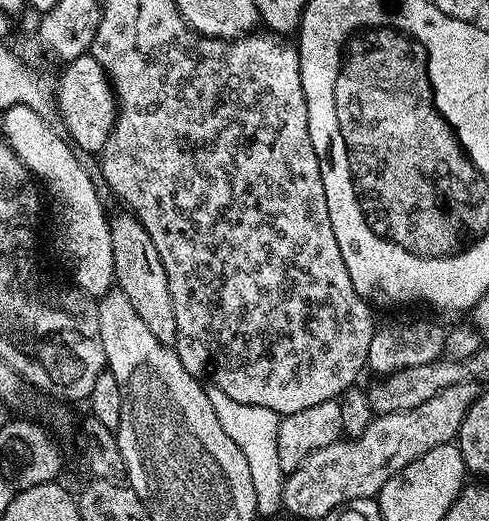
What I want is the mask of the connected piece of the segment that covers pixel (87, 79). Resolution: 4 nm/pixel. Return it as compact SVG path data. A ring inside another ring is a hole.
M85 52L77 59L66 62L62 68L63 74L59 77L59 85L57 81L53 89L58 120L60 122L63 120L62 128L70 144L80 154L98 155L103 152L103 147L111 134L111 128L115 126L117 112L115 90L111 88L105 71L90 52Z

